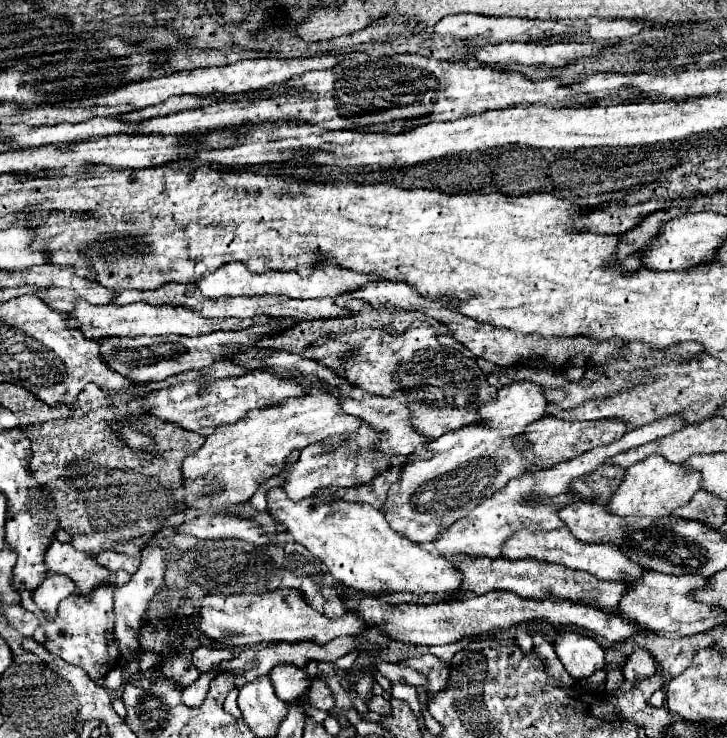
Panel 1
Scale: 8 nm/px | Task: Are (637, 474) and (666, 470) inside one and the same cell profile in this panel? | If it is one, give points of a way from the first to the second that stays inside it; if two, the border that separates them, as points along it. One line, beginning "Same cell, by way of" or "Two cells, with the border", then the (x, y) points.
Same cell, by way of (665, 472)

